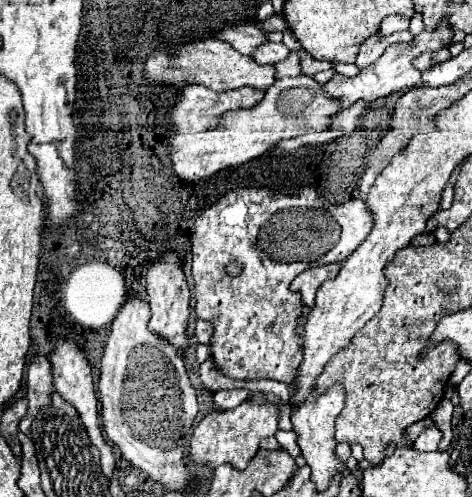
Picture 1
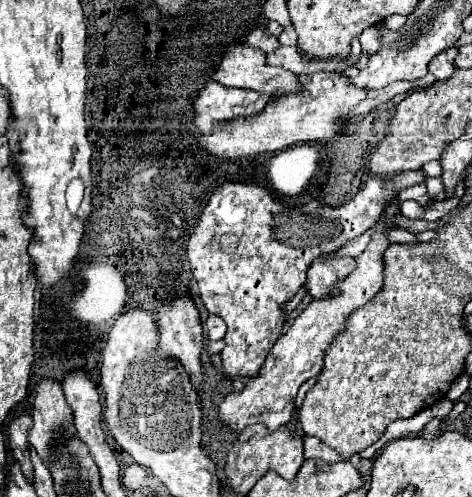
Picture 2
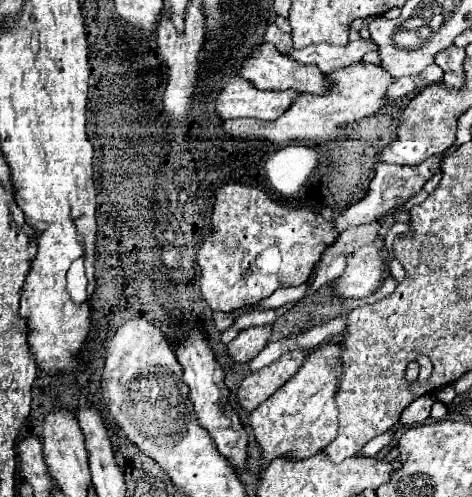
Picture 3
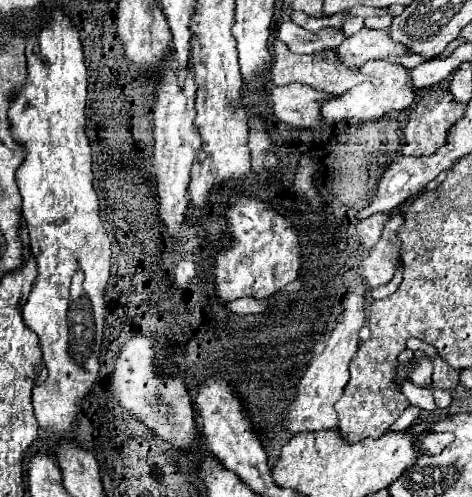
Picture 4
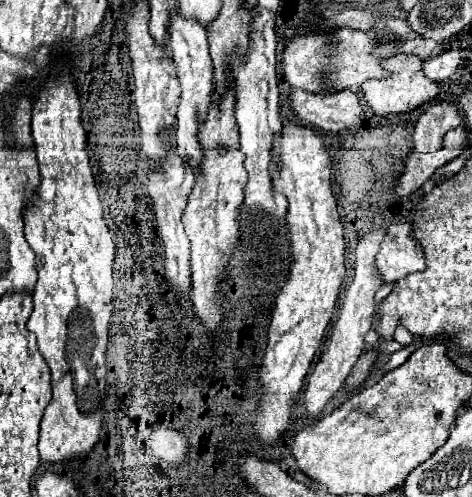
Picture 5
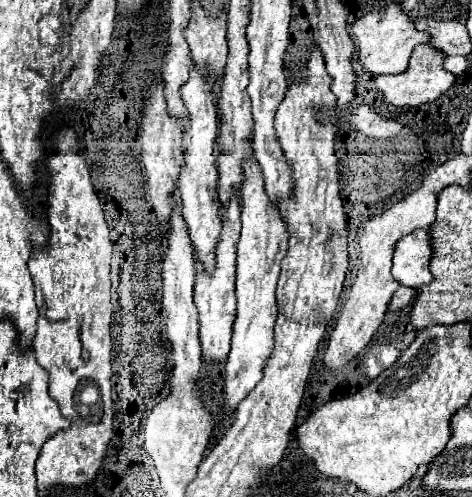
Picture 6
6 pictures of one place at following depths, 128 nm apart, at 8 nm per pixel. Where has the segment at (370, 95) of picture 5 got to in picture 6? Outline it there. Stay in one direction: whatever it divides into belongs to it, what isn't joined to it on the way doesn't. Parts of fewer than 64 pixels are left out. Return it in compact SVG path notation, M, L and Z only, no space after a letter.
M420 44L414 48L412 56L410 56L410 64L408 70L396 76L376 76L374 80L374 90L392 106L396 108L416 108L420 104L426 102L434 102L438 96L442 96L448 88L452 88L452 84L456 82L456 76L448 70L442 68L444 62L444 54L436 52L434 48L430 48L428 44Z

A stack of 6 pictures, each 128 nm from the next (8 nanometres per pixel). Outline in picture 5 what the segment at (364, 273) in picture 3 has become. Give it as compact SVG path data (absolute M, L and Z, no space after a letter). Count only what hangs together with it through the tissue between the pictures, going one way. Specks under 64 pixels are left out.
M392 220L376 256L376 272L384 282L394 282L410 272L424 270L424 254L412 240L412 226L404 220Z

